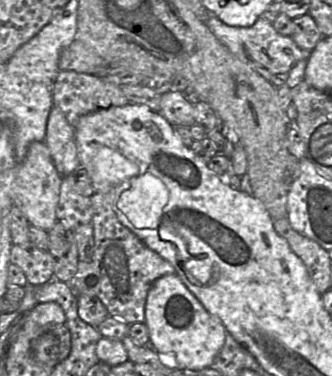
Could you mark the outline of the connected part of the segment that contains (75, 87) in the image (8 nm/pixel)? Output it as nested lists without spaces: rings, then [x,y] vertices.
[[[60,71],[53,89],[53,105],[61,109],[73,127],[86,114],[129,103],[120,85],[96,75]]]

